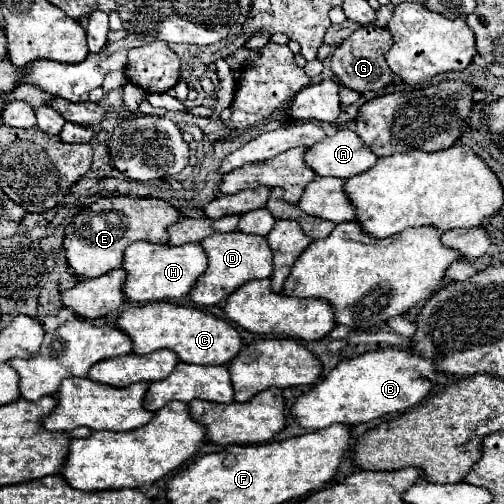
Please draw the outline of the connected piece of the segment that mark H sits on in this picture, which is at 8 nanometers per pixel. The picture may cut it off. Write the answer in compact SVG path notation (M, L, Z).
M136 242L124 252L124 270L128 274L124 282L124 294L132 302L160 302L182 298L188 296L196 284L196 278L204 274L204 268L208 268L208 256L196 242L184 246Z

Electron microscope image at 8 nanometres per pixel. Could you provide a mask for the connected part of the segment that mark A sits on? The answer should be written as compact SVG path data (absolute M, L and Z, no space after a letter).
M340 128L316 142L308 148L304 160L318 176L336 176L344 180L370 170L378 162L376 154L364 148L360 136L348 128Z

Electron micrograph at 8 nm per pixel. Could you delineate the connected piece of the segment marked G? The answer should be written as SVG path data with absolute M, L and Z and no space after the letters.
M366 26L358 28L354 34L350 34L332 54L332 72L334 76L350 90L356 92L380 92L384 86L392 82L392 70L388 68L384 54L392 46L392 36L386 28Z

